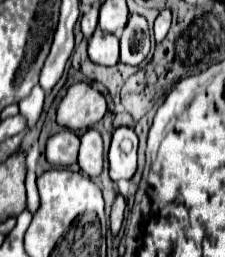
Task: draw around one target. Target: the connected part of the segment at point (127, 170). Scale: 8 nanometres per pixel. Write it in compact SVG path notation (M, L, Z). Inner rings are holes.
M118 127L112 135L108 151L108 173L112 181L132 179L136 173L136 149L138 137L130 127Z

